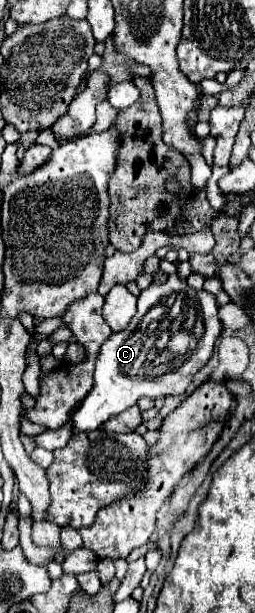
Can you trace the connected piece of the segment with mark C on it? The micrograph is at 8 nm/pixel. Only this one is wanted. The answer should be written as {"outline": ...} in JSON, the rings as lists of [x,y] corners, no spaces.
{"outline":[[[161,260],[161,270],[167,278],[141,292],[137,314],[129,326],[123,332],[111,334],[101,346],[95,384],[71,418],[75,434],[97,430],[111,416],[135,406],[143,396],[157,400],[183,394],[193,376],[209,362],[215,342],[223,332],[215,296],[191,288],[187,280],[177,276],[177,264],[173,262]]]}

